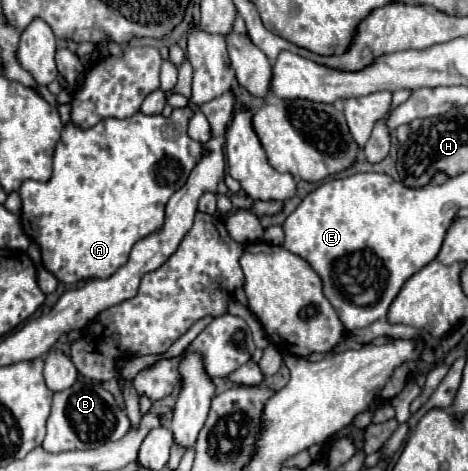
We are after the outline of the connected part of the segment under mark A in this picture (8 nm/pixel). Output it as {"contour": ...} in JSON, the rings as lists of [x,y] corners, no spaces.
{"contour":[[[186,106],[172,110],[168,118],[138,112],[124,120],[106,118],[88,130],[76,128],[72,122],[66,124],[56,146],[52,178],[44,184],[26,180],[18,192],[22,198],[20,220],[24,232],[40,244],[46,270],[64,284],[78,284],[86,278],[110,278],[128,262],[132,246],[162,226],[170,196],[184,186],[188,174],[204,154],[202,142],[192,140],[186,132],[192,116],[194,112]]]}

